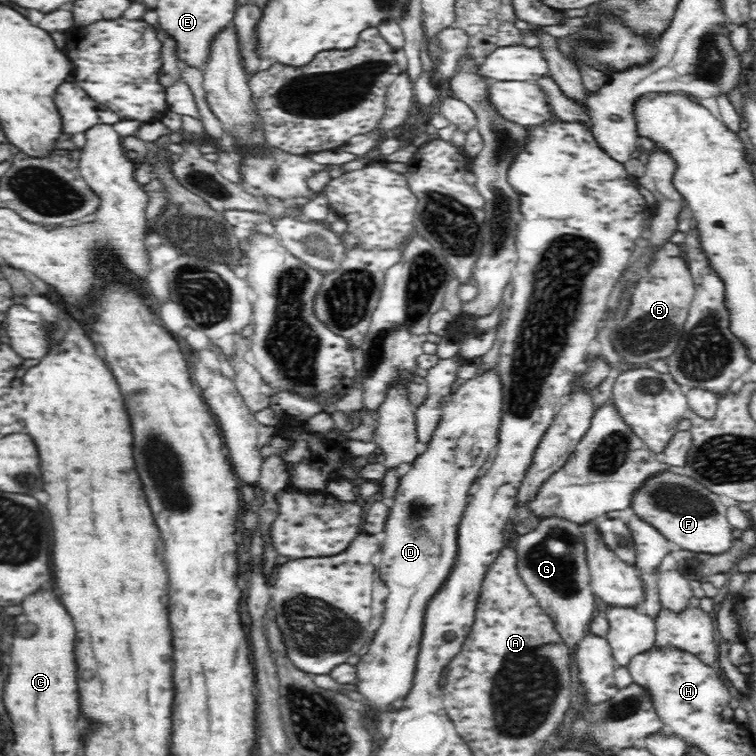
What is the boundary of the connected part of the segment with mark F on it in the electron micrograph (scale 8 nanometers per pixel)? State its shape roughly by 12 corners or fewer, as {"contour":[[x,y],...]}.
{"contour":[[678,469],[632,507],[682,550],[732,550],[719,494]]}

